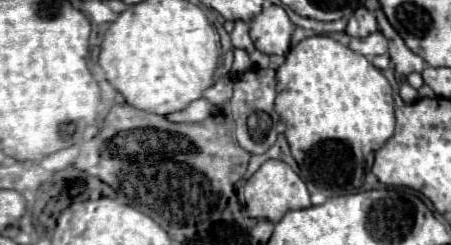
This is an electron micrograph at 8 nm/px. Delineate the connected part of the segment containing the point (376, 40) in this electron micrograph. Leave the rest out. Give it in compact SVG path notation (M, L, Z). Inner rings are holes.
M375 31L373 35L369 37L363 37L363 39L351 39L349 47L361 55L383 55L387 53L387 39L381 31Z

